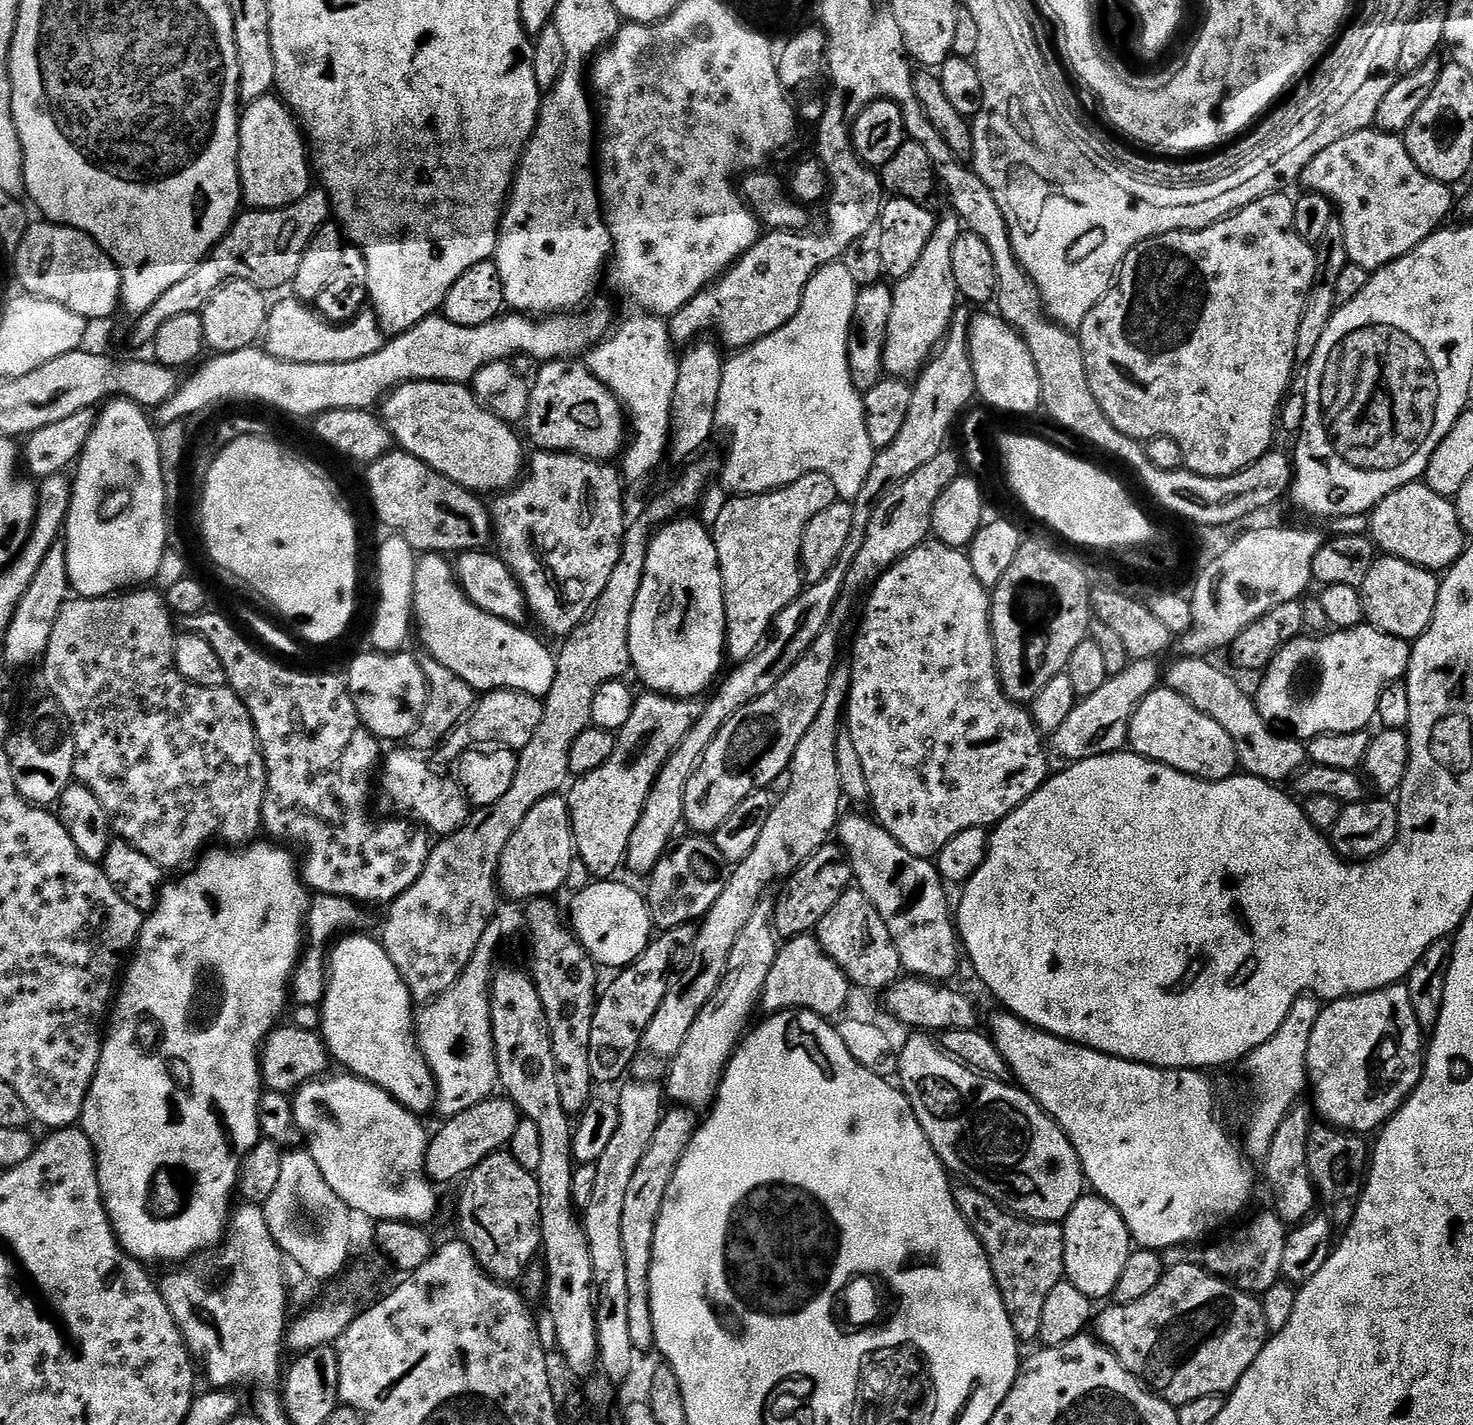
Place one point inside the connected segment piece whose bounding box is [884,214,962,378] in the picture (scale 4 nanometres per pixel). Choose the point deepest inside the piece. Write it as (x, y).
(923, 304)

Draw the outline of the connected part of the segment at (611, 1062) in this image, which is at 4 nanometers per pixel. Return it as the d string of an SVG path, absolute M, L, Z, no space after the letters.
M690 923L661 931L649 943L648 949L623 969L617 975L620 977L605 992L603 989L599 993L594 1010L594 1026L590 1026L590 1070L597 1085L612 1084L620 1079L623 1081L629 1075L627 1072L630 1072L637 1059L644 1031L666 998L666 990L673 975L672 963L680 952L680 944L691 946L696 930L697 925Z

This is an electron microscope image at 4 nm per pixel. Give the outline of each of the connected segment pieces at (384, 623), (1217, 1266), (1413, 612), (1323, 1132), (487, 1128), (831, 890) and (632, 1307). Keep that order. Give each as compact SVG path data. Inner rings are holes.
M395 534L385 535L380 549L376 552L376 588L380 591L380 601L376 604L376 617L372 620L372 644L371 647L377 652L403 652L409 646L408 635L414 632L414 574L416 573L417 552L401 536Z
M1267 1210L1241 1226L1237 1232L1216 1240L1204 1252L1202 1267L1210 1274L1227 1278L1244 1292L1262 1294L1281 1279L1282 1250L1289 1229L1276 1217L1275 1211Z
M1381 555L1370 566L1366 582L1360 587L1365 621L1380 632L1399 640L1415 642L1428 630L1438 606L1440 580L1437 573L1419 568L1405 560Z
M1323 1122L1313 1123L1308 1135L1308 1165L1310 1178L1323 1211L1337 1229L1350 1226L1366 1183L1366 1169L1370 1164L1370 1144L1363 1135L1346 1132Z
M507 1097L489 1098L462 1110L462 1114L447 1117L429 1139L424 1155L424 1175L433 1185L459 1181L473 1172L490 1154L507 1149L520 1119L519 1108Z
M836 842L823 844L797 872L783 881L784 889L781 890L780 897L775 897L774 931L777 937L791 938L815 933L822 918L852 883L852 867L848 865L844 849Z
M672 1106L661 1116L634 1178L630 1178L630 1187L626 1190L626 1203L622 1209L622 1258L626 1260L626 1315L630 1318L630 1342L636 1349L648 1350L656 1343L652 1315L648 1305L648 1274L652 1261L652 1239L666 1198L666 1190L674 1178L674 1170L684 1156L692 1135L697 1130L698 1120L693 1113L683 1106Z

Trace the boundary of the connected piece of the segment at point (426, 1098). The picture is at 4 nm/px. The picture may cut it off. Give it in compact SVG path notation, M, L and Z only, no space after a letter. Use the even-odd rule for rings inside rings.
M348 936L345 940L337 939L334 947L330 952L330 959L326 964L326 987L324 989L324 999L319 1005L320 1009L320 1026L319 1033L324 1038L324 1044L328 1047L328 1055L333 1061L336 1060L340 1064L345 1064L347 1071L353 1076L359 1076L362 1080L368 1080L372 1084L377 1084L382 1090L386 1090L386 1094L390 1094L402 1105L403 1108L409 1108L411 1112L417 1114L425 1114L424 1112L432 1112L436 1102L436 1079L432 1077L430 1066L426 1062L426 1058L420 1049L420 1042L416 1038L416 1030L414 1027L414 1012L412 1016L412 1008L414 1009L414 1001L410 990L406 986L406 982L402 978L402 974L398 974L398 970L394 966L394 962L390 962L390 954L386 954L383 943L379 939L371 940L368 936Z

